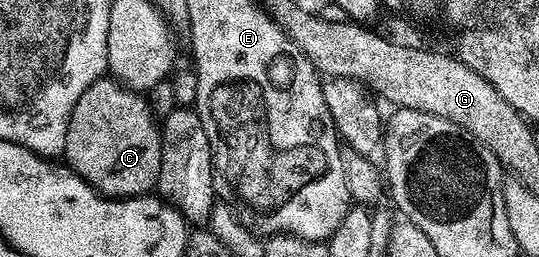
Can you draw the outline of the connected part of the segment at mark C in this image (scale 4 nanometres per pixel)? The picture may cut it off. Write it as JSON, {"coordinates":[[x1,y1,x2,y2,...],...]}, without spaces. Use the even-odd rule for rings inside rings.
{"coordinates":[[105,75,100,80,90,83,82,91,82,99,74,103,70,123,66,131,66,143,62,154,71,172,77,173,85,183,105,197,142,197,156,189,156,180,162,163,160,146,161,126,154,116,154,109,141,94,133,89,125,89,119,81]]}

